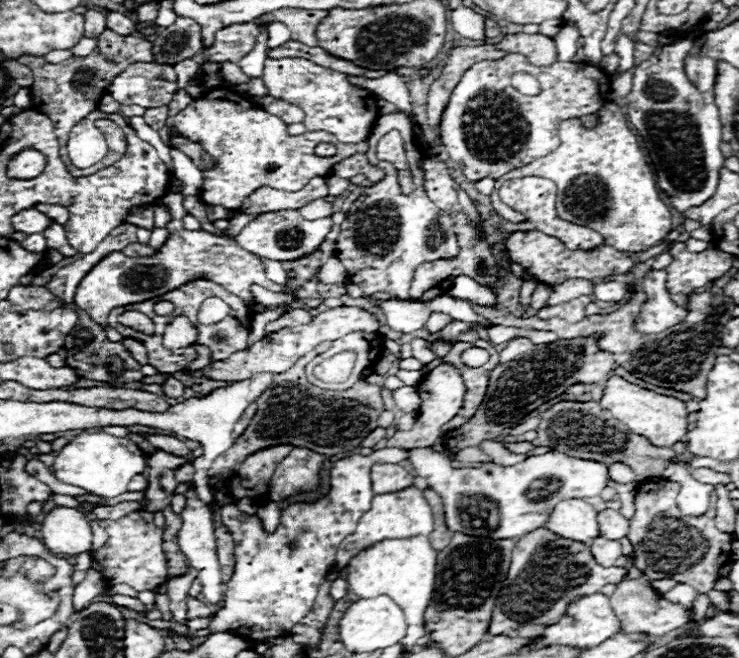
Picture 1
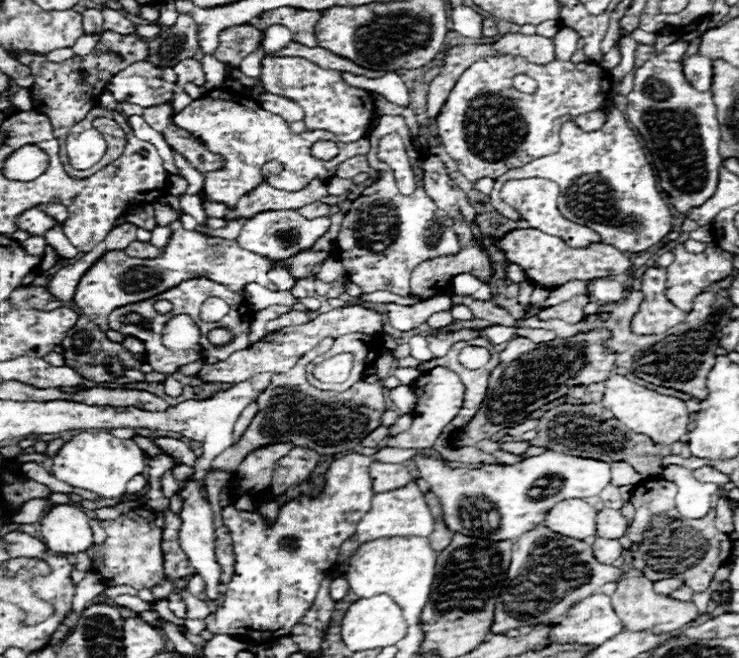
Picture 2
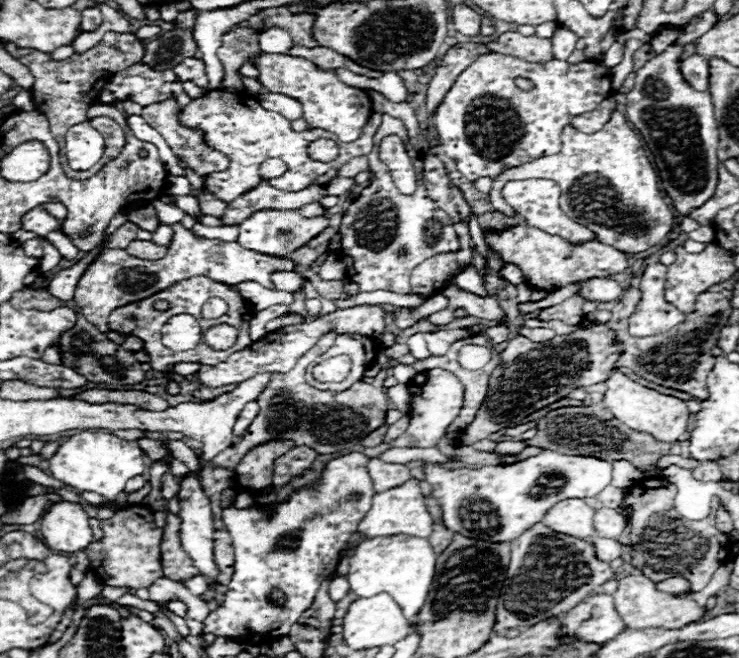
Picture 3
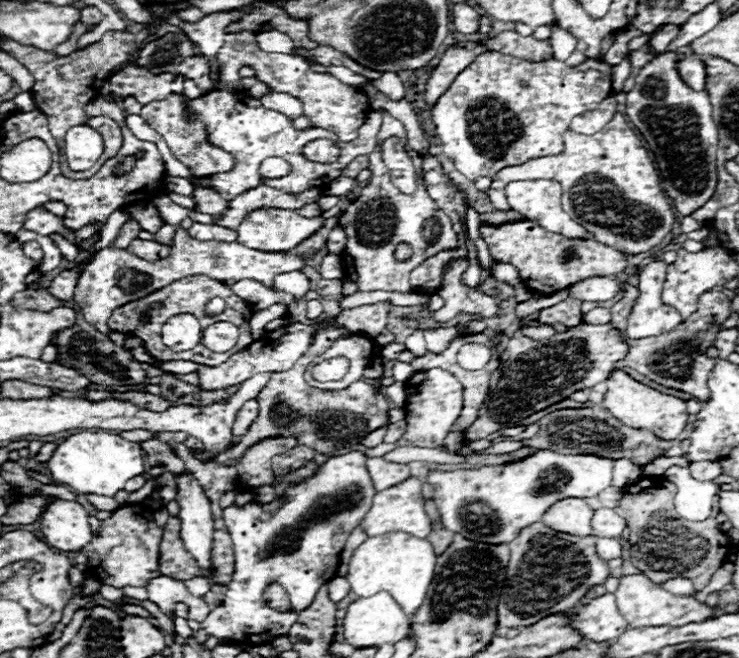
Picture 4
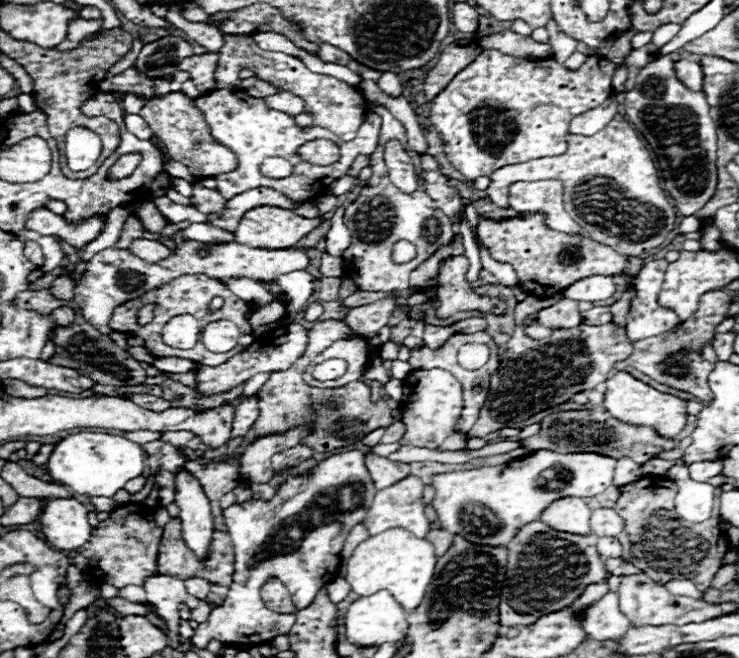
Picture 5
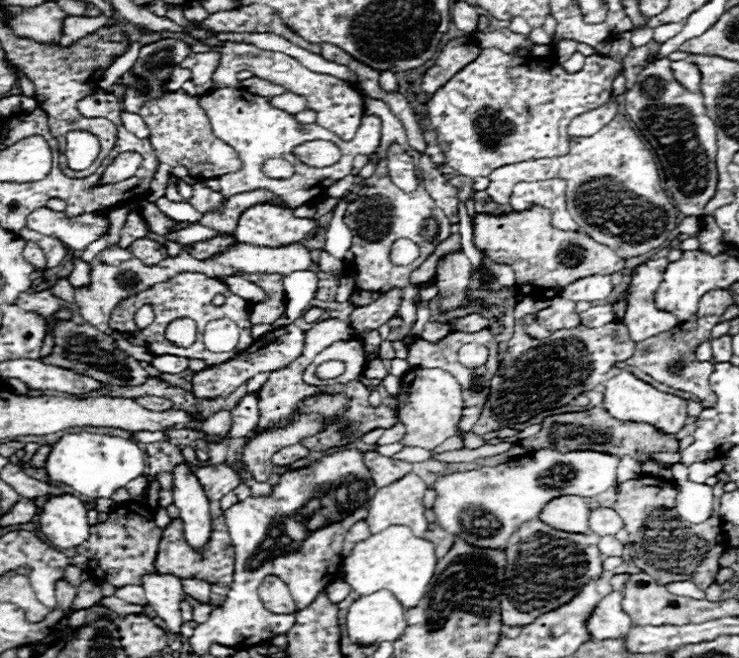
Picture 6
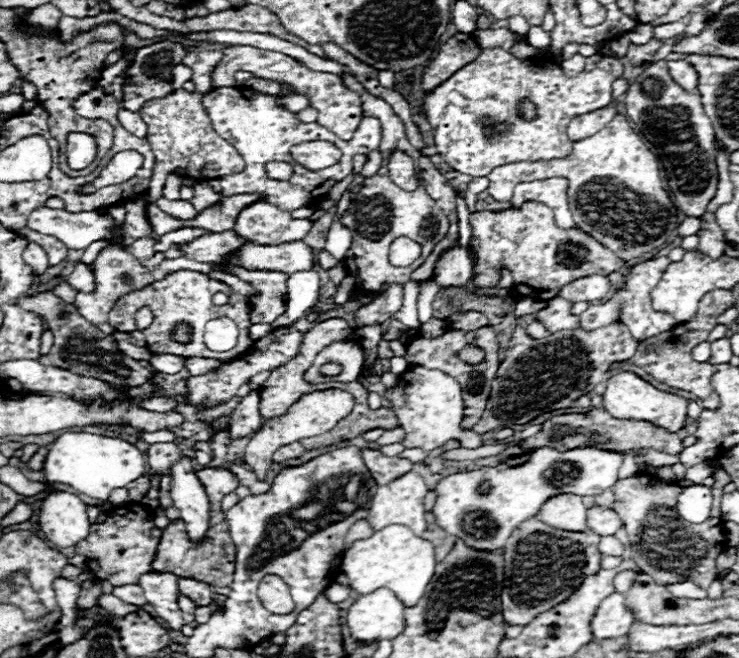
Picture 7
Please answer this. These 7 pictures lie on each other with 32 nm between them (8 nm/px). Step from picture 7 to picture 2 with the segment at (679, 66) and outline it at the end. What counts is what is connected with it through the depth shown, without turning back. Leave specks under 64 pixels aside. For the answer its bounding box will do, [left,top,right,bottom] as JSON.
[682,54,712,90]

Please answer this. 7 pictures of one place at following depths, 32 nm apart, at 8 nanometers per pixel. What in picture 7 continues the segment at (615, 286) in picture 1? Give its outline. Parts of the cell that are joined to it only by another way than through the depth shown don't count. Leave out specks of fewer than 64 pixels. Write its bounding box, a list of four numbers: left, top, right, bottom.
[560,276,610,302]

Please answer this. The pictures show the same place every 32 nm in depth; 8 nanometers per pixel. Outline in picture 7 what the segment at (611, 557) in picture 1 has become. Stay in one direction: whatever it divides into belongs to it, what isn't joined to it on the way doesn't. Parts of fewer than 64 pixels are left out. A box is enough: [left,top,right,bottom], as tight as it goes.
[598,536,624,556]

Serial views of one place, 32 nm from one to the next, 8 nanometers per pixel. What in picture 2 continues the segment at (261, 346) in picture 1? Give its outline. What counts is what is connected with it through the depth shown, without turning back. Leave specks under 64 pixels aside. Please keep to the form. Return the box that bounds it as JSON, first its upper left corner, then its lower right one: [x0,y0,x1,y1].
[200,306,384,384]

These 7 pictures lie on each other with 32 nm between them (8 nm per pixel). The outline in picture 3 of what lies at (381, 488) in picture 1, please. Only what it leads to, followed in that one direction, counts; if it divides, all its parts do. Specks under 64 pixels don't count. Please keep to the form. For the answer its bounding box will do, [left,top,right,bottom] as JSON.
[368,458,412,492]

